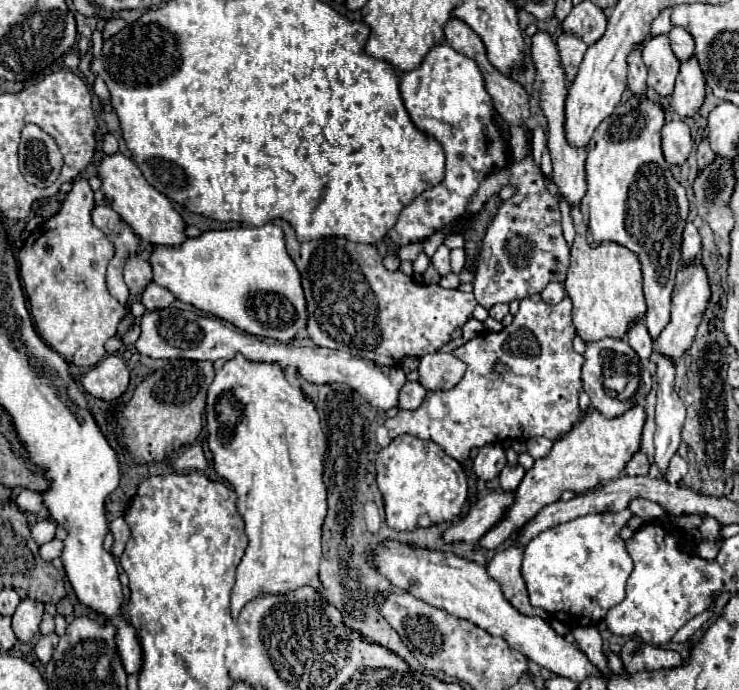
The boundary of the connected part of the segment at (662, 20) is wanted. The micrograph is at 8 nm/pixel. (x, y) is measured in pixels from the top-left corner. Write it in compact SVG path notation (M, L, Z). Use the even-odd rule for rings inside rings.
M662 9L660 15L652 21L652 29L650 29L650 35L652 35L652 37L656 37L656 35L668 35L668 33L670 33L670 29L672 29L670 11L672 11L672 9Z

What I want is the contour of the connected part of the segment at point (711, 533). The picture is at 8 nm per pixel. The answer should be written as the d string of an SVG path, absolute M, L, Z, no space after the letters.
M704 517L702 521L702 539L704 541L714 541L720 533L720 523L712 517Z

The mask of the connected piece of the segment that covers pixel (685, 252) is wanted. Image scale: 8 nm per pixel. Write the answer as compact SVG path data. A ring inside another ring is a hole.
M686 223L684 229L684 239L682 239L682 265L684 263L692 263L692 259L696 259L696 255L700 253L700 233L692 223Z

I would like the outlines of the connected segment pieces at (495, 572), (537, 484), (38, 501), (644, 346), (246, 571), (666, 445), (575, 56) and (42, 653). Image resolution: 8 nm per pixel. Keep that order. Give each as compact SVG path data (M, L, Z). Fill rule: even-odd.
M514 545L506 551L498 551L486 569L488 569L488 575L500 583L504 599L514 609L518 609L522 615L536 615L536 617L542 617L544 621L550 621L550 615L546 611L540 611L530 605L528 591L520 573L520 563L522 563L522 547Z
M640 405L628 409L624 415L616 419L606 419L596 409L582 415L580 423L576 423L570 433L554 441L550 455L538 459L534 467L526 471L520 487L514 491L516 503L506 511L504 519L480 539L480 547L496 549L512 531L528 523L542 507L556 503L564 491L584 493L598 487L604 481L620 477L626 463L640 449L644 421L646 421L646 411Z
M22 489L22 491L16 495L14 503L16 503L16 507L18 507L20 511L24 511L24 513L37 514L40 509L44 507L42 495L36 493L36 491L28 491L28 489Z
M642 321L632 325L632 329L626 335L626 341L638 353L640 359L648 359L652 355L652 337Z
M238 353L216 371L208 387L206 429L208 445L214 453L214 469L232 483L248 535L248 547L236 569L236 585L232 589L232 617L242 611L244 603L262 593L284 593L302 585L312 585L322 591L318 563L322 557L320 529L326 515L326 487L322 481L326 437L314 403L300 387L288 383L278 363L248 361Z
M656 355L656 383L658 383L658 401L656 401L656 455L654 463L664 475L668 463L680 445L680 431L686 419L686 407L674 391L674 363L666 355Z
M560 33L556 43L558 43L558 49L560 49L562 69L566 73L566 81L572 83L576 73L578 73L578 67L580 67L582 59L584 59L584 53L586 53L588 45L582 39L578 39L574 35L568 35L568 33Z
M52 633L52 635L46 635L46 637L40 637L34 645L34 651L36 651L36 657L42 665L46 665L50 659L52 659L52 653L56 649L56 643L58 643L58 635Z

